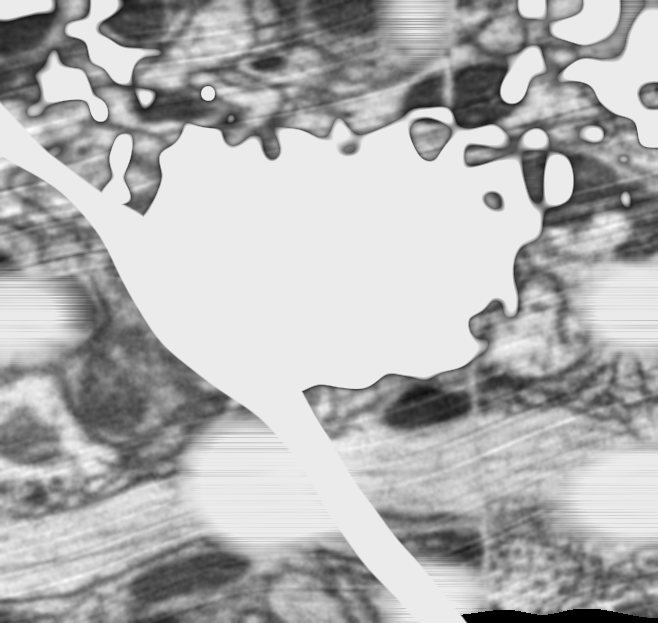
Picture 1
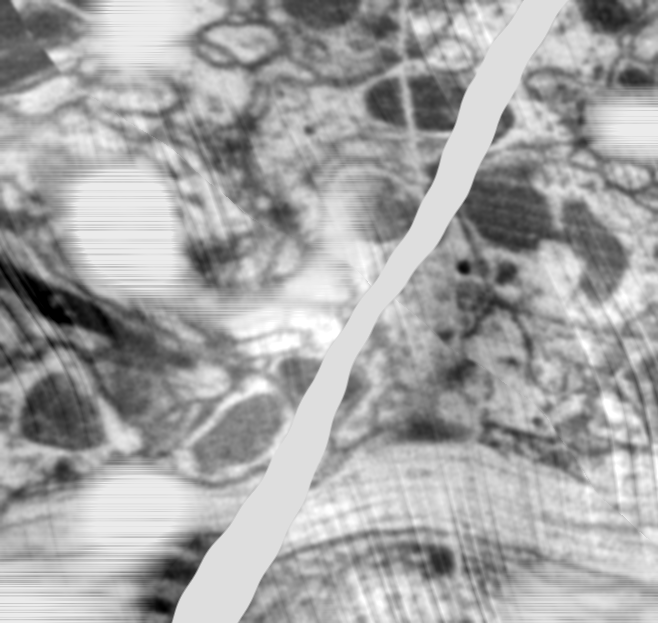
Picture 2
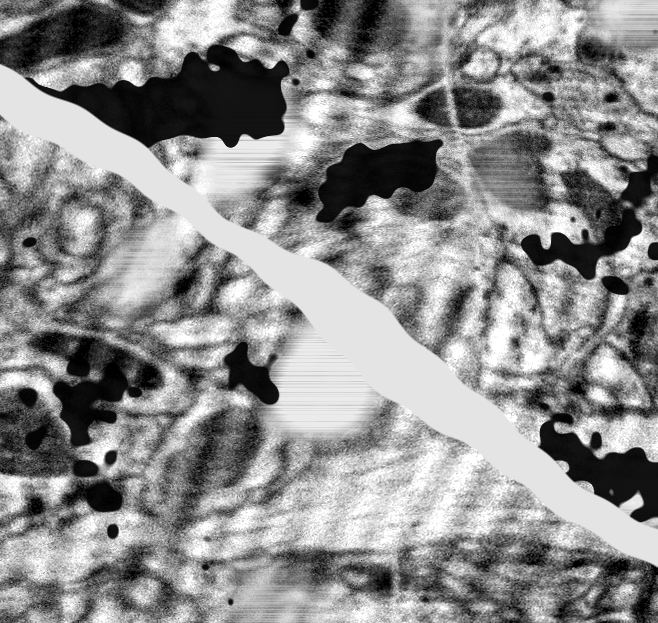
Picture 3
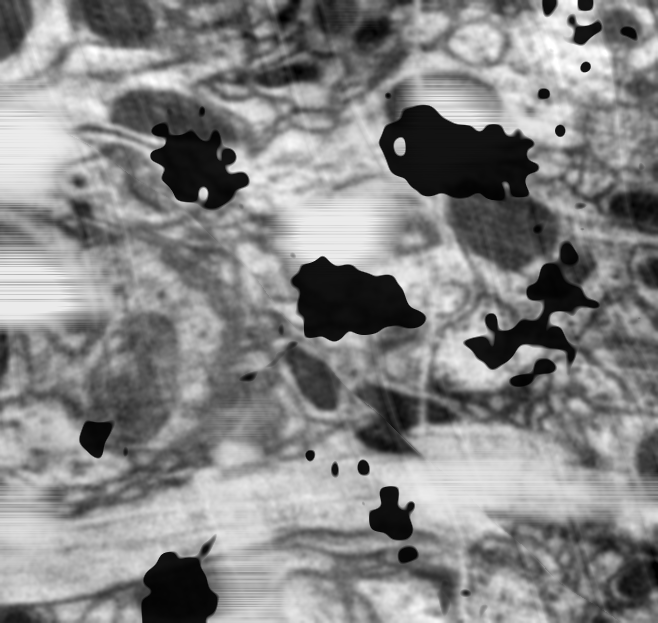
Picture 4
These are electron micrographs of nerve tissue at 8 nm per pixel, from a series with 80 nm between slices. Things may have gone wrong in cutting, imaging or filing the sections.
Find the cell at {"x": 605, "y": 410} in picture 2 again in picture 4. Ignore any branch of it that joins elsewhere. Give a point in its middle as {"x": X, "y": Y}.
{"x": 604, "y": 390}

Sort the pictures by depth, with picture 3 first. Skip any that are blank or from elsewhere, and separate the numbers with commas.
3, 2, 1, 4

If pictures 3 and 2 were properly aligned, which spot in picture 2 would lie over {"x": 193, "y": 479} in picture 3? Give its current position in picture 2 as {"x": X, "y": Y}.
{"x": 217, "y": 457}

